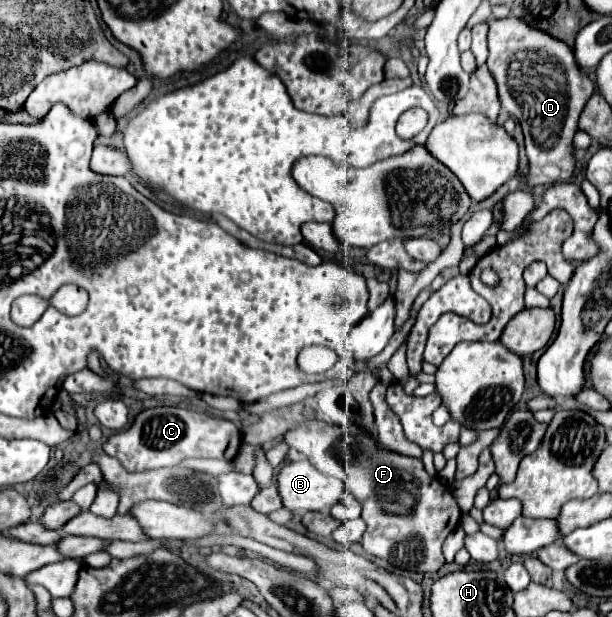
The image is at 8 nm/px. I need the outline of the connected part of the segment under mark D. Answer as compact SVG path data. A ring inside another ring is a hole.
M486 18L488 22L488 70L498 86L502 108L514 116L526 138L530 160L528 186L564 182L574 172L572 138L578 130L578 118L584 104L594 94L594 82L576 66L572 50L550 34L508 18ZM558 78L564 78L560 84Z

